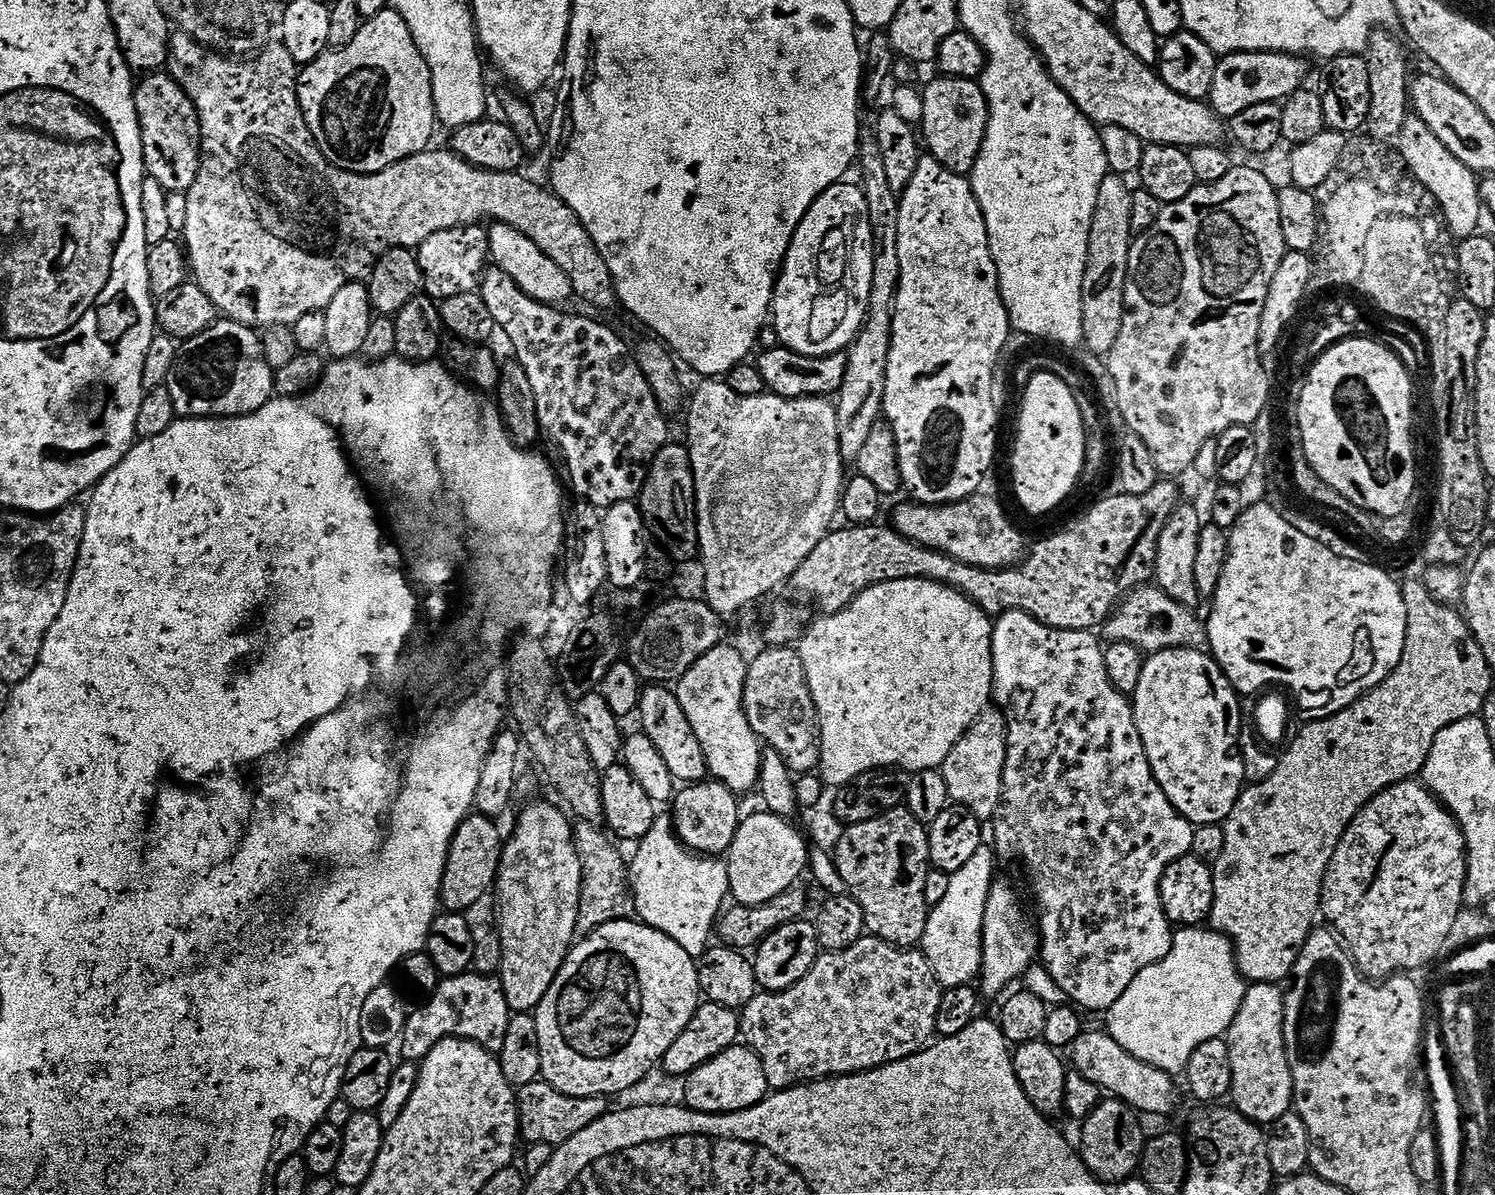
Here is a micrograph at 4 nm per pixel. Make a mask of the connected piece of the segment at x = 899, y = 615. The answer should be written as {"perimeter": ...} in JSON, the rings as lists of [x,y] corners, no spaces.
{"perimeter":[[[895,580],[894,582],[882,582],[876,584],[872,588],[867,588],[862,594],[858,594],[852,601],[849,602],[847,608],[843,608],[841,612],[834,612],[825,615],[823,618],[817,619],[815,623],[808,628],[807,632],[803,635],[802,639],[798,643],[798,651],[802,658],[802,665],[805,666],[806,680],[810,686],[810,693],[813,694],[813,700],[817,706],[817,714],[820,718],[820,765],[819,771],[822,773],[822,779],[829,789],[839,790],[846,784],[851,784],[854,778],[858,778],[862,774],[867,772],[874,772],[877,770],[892,770],[899,766],[901,769],[908,770],[916,764],[919,770],[930,771],[932,769],[939,769],[942,764],[946,762],[947,756],[958,741],[966,734],[967,730],[986,708],[989,707],[990,701],[993,699],[992,695],[992,626],[993,621],[988,617],[985,612],[974,603],[969,600],[967,596],[963,596],[958,590],[953,588],[947,588],[944,584],[939,584],[933,580]]]}

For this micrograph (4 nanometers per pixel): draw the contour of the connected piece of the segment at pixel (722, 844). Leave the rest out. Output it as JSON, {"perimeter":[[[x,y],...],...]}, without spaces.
{"perimeter":[[[717,780],[691,783],[679,789],[672,800],[672,821],[677,836],[699,855],[713,858],[725,855],[732,847],[742,819],[737,800],[737,795]]]}

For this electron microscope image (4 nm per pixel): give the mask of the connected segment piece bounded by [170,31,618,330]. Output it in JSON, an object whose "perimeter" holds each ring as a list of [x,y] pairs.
{"perimeter":[[[177,31],[170,40],[171,66],[172,79],[180,83],[180,87],[187,92],[188,97],[192,99],[192,105],[196,108],[196,115],[200,117],[200,169],[198,178],[194,178],[194,186],[190,186],[190,190],[186,193],[185,200],[188,201],[184,204],[182,244],[187,253],[187,267],[190,269],[191,279],[206,292],[207,297],[216,307],[217,313],[223,314],[227,319],[237,320],[238,323],[249,325],[257,330],[265,330],[275,324],[293,326],[306,314],[325,311],[334,301],[338,290],[348,283],[367,281],[374,272],[376,264],[379,263],[380,257],[388,251],[396,248],[416,250],[438,231],[450,230],[452,227],[479,225],[481,222],[509,224],[514,226],[514,230],[522,230],[522,234],[526,234],[526,238],[530,238],[530,242],[534,242],[534,246],[538,246],[542,250],[542,254],[546,254],[554,262],[558,262],[560,269],[570,278],[573,293],[577,297],[581,296],[586,303],[593,304],[596,308],[617,307],[616,283],[612,280],[610,266],[606,266],[598,246],[592,241],[592,236],[578,218],[578,214],[574,214],[574,210],[570,210],[570,206],[566,206],[566,202],[562,202],[560,197],[549,191],[545,185],[544,189],[542,185],[527,180],[519,171],[495,172],[478,168],[452,150],[446,150],[446,152],[425,150],[369,176],[359,176],[357,172],[347,172],[331,164],[326,158],[326,154],[322,154],[320,145],[312,136],[304,112],[300,109],[298,65],[291,56],[290,50],[283,43],[269,43],[267,47],[251,58],[233,58],[228,54],[210,54],[209,49],[194,37]]]}

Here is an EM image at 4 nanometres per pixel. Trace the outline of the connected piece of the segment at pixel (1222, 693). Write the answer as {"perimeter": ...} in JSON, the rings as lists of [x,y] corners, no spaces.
{"perimeter":[[[1195,648],[1162,649],[1145,659],[1136,692],[1131,694],[1132,713],[1158,786],[1194,826],[1223,825],[1245,787],[1239,734],[1241,697],[1219,664],[1207,651]]]}

